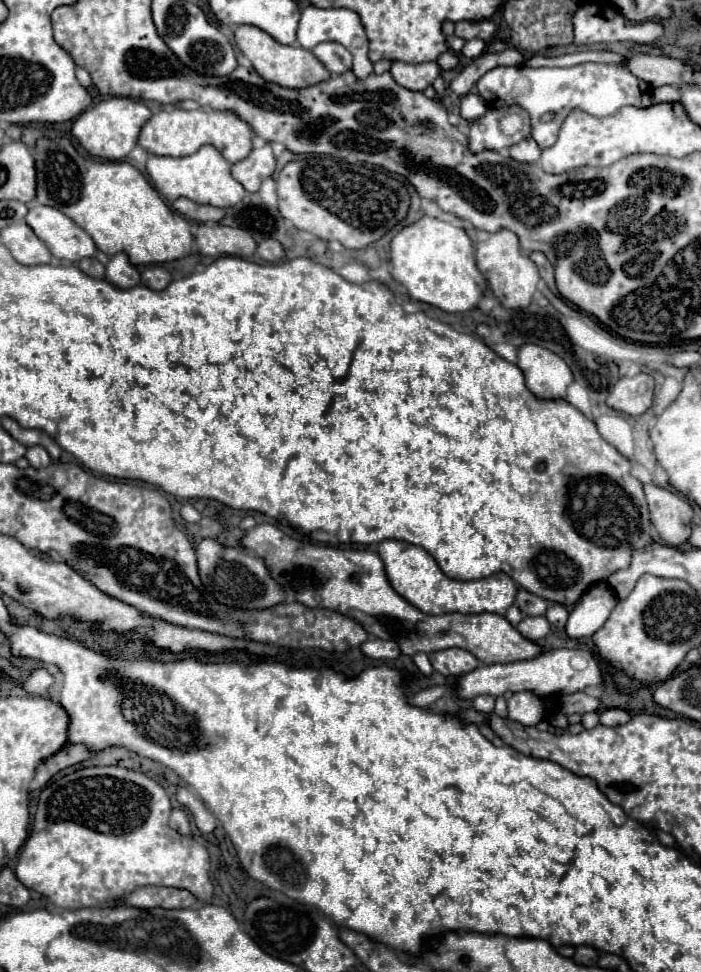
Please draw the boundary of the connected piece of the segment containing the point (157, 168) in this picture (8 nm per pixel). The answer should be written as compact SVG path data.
M203 145L197 153L187 155L187 157L149 155L147 173L149 173L155 189L167 201L175 201L177 197L187 197L201 205L225 209L225 207L233 207L235 203L239 203L245 195L243 185L239 181L235 181L231 175L231 165L211 145Z

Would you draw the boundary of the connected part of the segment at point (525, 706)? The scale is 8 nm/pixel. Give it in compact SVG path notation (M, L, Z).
M513 693L507 699L509 719L523 723L523 725L537 725L545 717L547 699L541 701L541 697L533 693Z

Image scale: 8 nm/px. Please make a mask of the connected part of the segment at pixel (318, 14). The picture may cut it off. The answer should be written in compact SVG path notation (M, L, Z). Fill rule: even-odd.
M315 5L305 7L301 11L301 19L299 19L297 41L305 49L313 49L321 41L337 41L337 43L345 45L351 51L351 55L353 55L353 73L359 79L367 79L367 75L373 73L373 63L367 59L369 43L367 43L363 25L359 21L359 15L351 9L321 9L321 7L315 7Z

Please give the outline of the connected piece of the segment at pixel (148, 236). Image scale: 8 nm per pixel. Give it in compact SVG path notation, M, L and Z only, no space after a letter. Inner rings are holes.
M39 139L33 155L37 167L37 203L63 211L69 219L79 223L79 227L83 227L95 245L109 257L125 253L133 265L157 265L191 253L193 235L189 221L173 211L149 181L127 161L89 161L89 157L83 157L67 139Z

